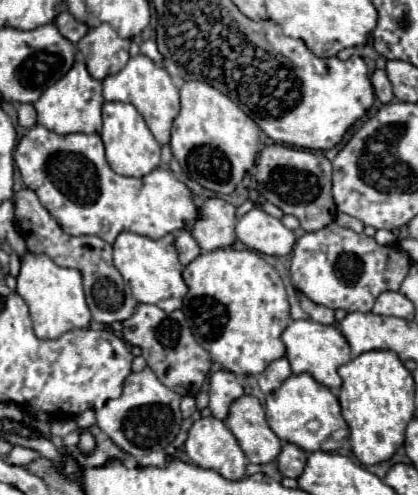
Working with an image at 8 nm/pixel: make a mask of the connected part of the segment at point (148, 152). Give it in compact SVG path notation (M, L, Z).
M118 101L104 103L102 119L104 119L104 127L100 137L106 147L106 161L116 173L126 177L144 177L156 167L160 167L160 143L154 139L154 135L150 133L148 125L144 123L142 115L136 111L134 105L118 103Z

